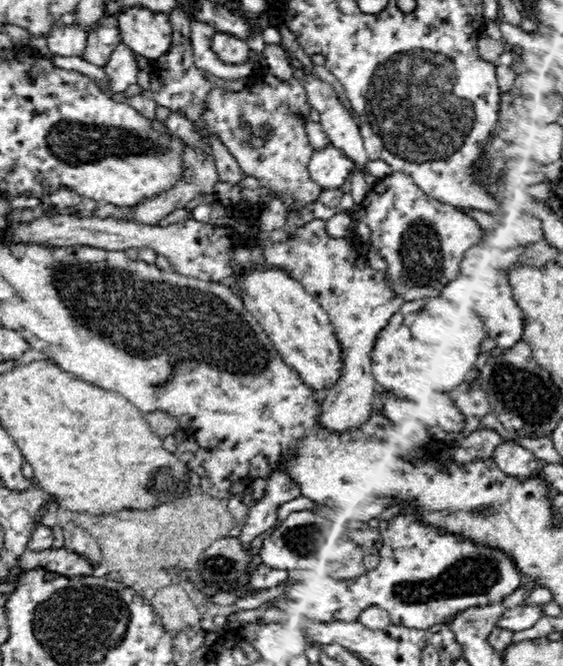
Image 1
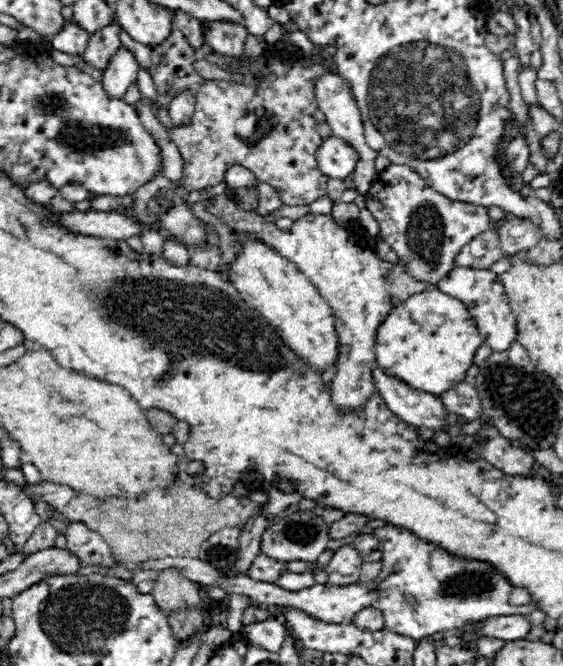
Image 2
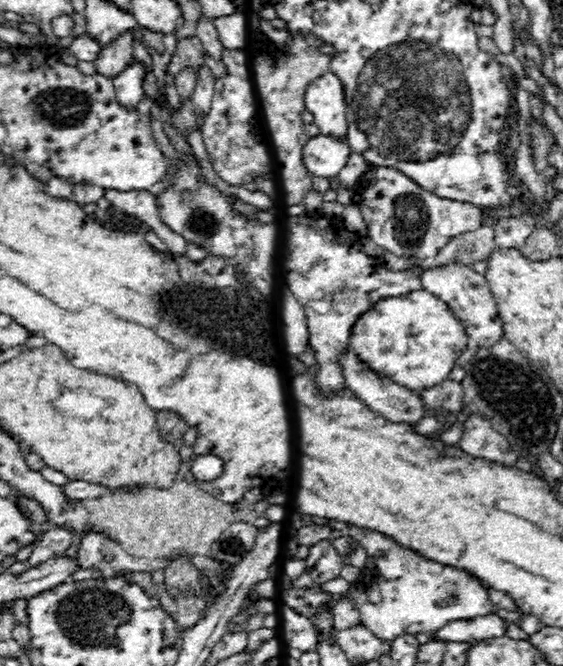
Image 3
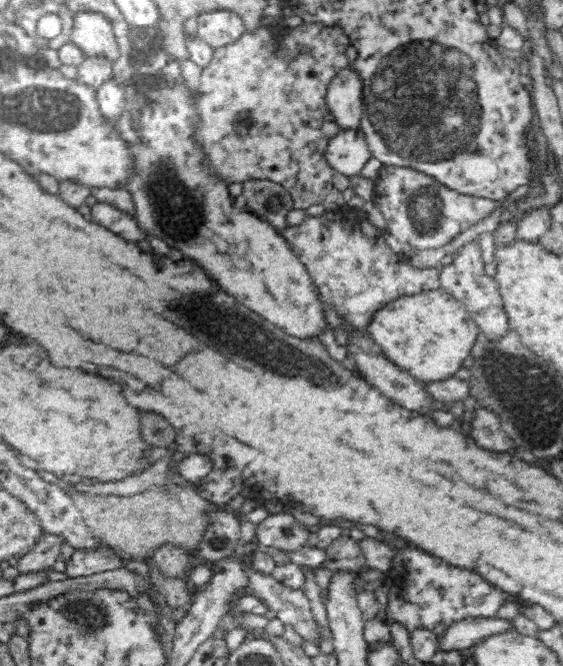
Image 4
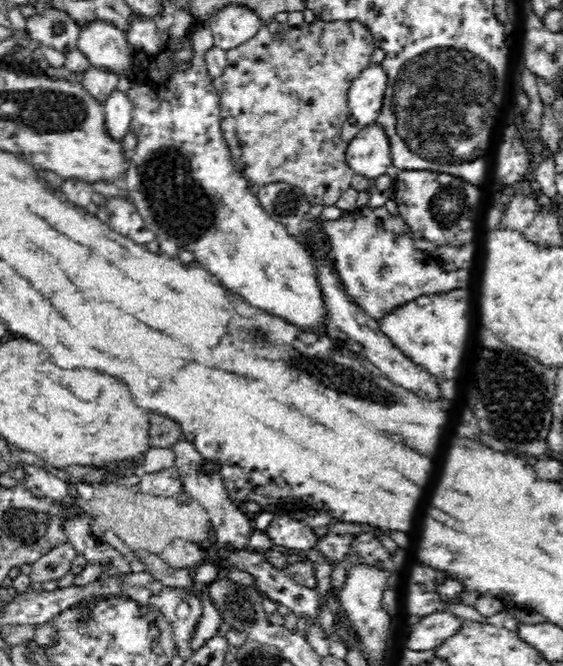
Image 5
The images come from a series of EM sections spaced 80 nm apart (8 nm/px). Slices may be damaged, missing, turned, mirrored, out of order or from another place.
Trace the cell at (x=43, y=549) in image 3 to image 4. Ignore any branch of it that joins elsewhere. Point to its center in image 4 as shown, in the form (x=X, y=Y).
(x=43, y=559)

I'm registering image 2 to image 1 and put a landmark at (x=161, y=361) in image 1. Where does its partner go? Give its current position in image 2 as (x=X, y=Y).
(x=164, y=355)

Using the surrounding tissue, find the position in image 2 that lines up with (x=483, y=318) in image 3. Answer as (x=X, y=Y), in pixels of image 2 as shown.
(x=494, y=318)

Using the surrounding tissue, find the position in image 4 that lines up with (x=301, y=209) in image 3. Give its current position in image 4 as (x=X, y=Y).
(x=323, y=208)

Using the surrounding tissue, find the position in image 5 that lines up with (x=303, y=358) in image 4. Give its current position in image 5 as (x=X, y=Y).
(x=319, y=361)

